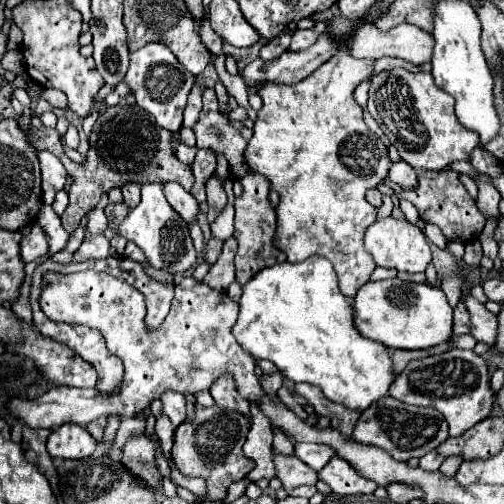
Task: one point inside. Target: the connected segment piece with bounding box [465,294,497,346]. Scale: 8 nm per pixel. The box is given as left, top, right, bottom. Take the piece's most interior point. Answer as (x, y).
(483, 324)

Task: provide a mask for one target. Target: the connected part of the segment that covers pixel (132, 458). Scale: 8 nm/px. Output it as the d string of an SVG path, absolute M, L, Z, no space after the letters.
M141 432L139 436L133 436L131 440L125 442L121 462L139 482L145 482L145 486L153 490L159 490L163 476L155 464L155 454L157 444L153 434Z

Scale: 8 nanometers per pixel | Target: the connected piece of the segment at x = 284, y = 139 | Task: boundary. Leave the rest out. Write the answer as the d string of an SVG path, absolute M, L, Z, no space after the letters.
M345 48L327 60L319 70L291 86L275 86L275 82L263 84L257 94L263 98L263 108L257 112L253 124L253 136L247 144L247 164L253 172L263 174L271 190L279 194L275 246L287 254L289 262L303 262L309 256L323 256L333 264L339 278L339 288L345 296L353 298L357 290L369 280L375 270L371 254L363 246L365 230L375 222L377 208L365 200L369 188L377 188L389 174L391 158L387 146L379 144L379 138L369 132L363 122L363 110L353 100L353 90L371 76L375 60L351 58Z

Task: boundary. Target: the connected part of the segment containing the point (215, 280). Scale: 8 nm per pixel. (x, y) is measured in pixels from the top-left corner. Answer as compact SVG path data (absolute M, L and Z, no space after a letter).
M231 236L225 240L217 262L209 268L209 272L203 278L203 282L209 288L213 288L217 292L227 292L229 284L235 280L235 266L233 266L235 252L237 252L237 240Z

